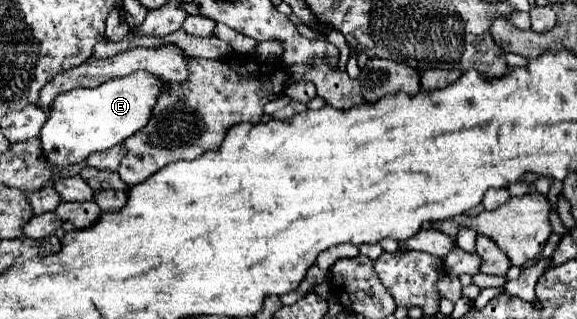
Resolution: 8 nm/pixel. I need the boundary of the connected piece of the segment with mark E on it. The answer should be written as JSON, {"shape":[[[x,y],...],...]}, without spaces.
{"shape":[[[134,71],[128,77],[112,79],[92,89],[72,89],[58,95],[52,103],[48,121],[40,131],[46,159],[56,167],[74,165],[82,163],[90,153],[124,143],[148,125],[154,105],[164,91],[168,91],[166,79],[148,71]]]}

